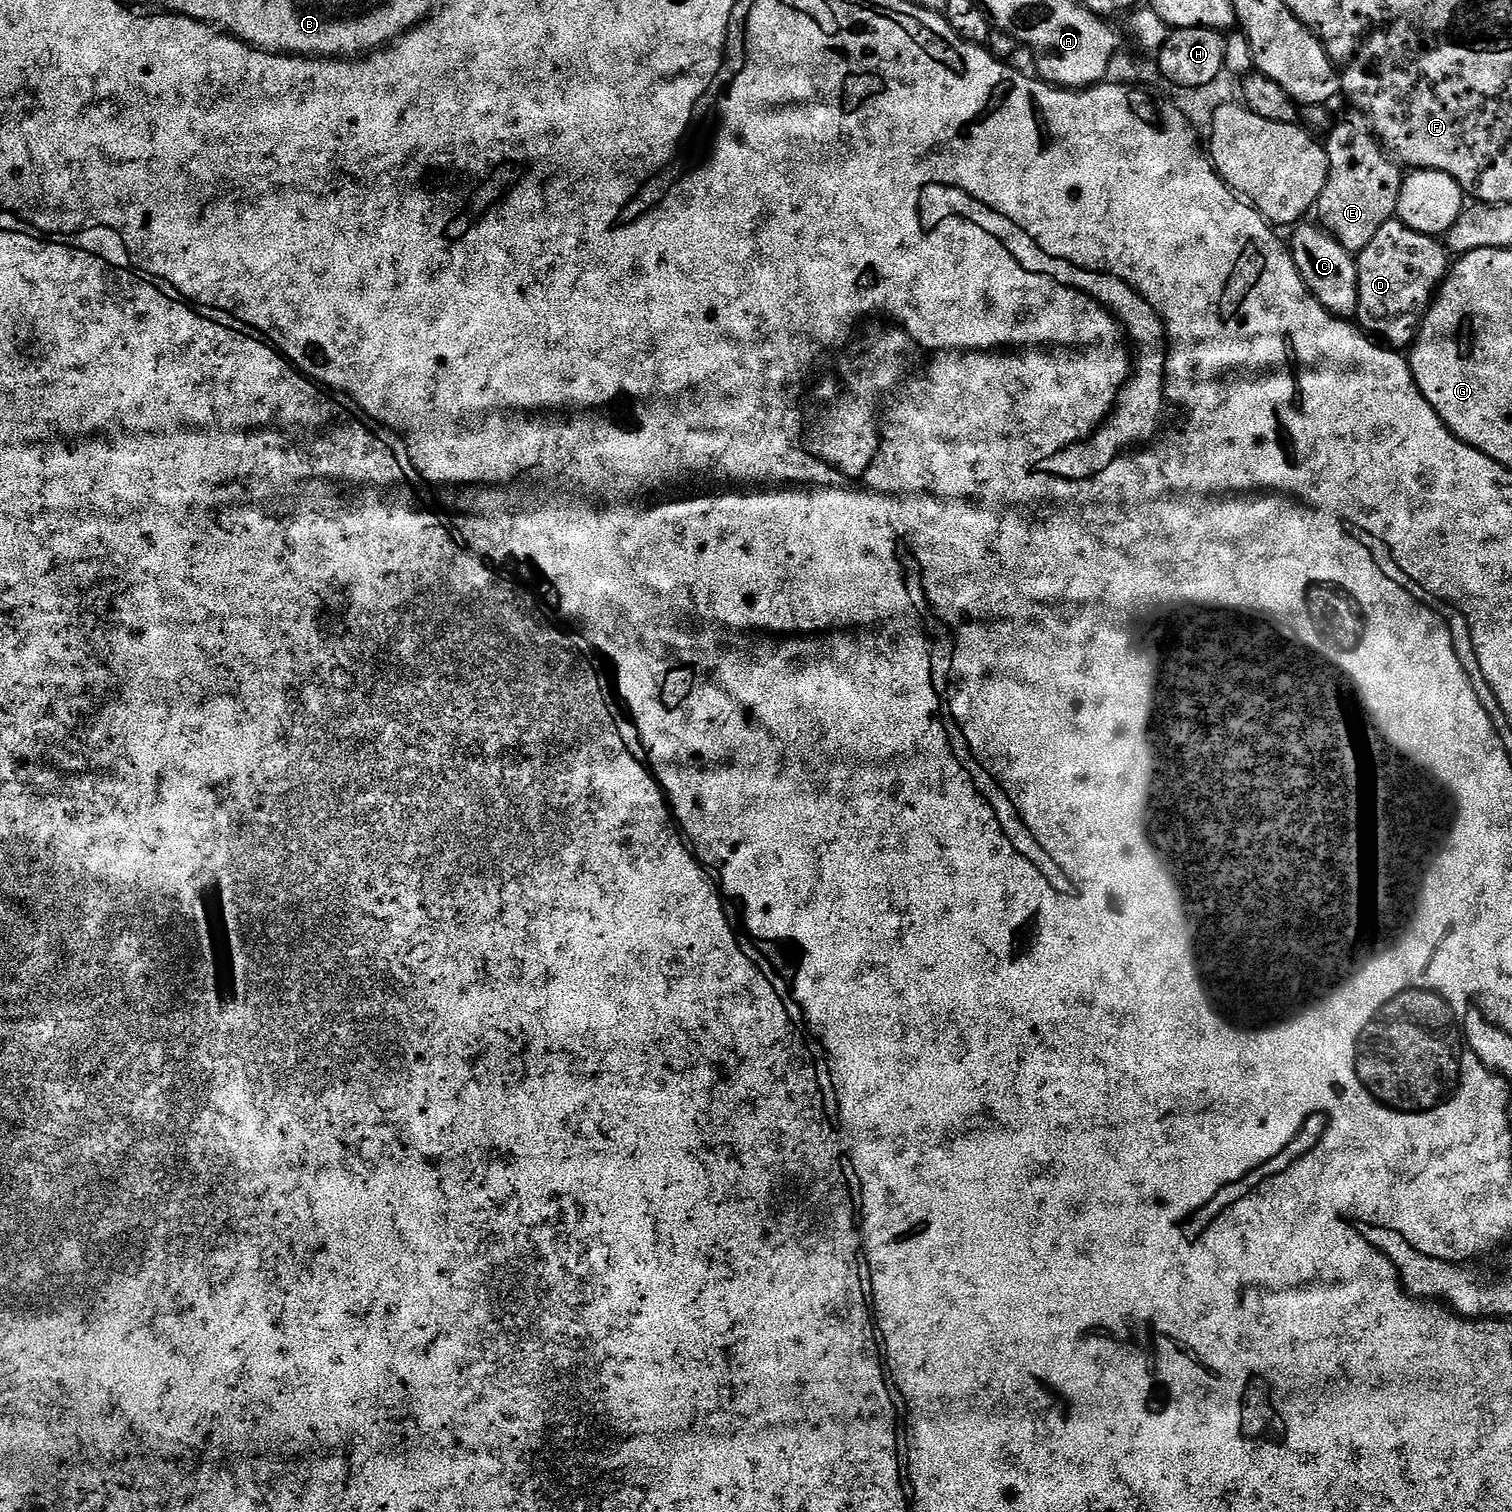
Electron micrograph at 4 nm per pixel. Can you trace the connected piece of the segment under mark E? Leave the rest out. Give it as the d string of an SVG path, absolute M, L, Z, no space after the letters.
M1352 110L1349 113L1345 120L1331 125L1332 133L1326 139L1328 181L1316 203L1314 216L1317 216L1315 219L1319 227L1325 228L1344 249L1359 254L1363 248L1370 246L1374 234L1378 234L1378 230L1382 230L1382 226L1386 226L1386 222L1396 216L1399 191L1402 190L1406 176L1404 172L1400 173L1401 165L1385 152L1371 124L1357 111Z

